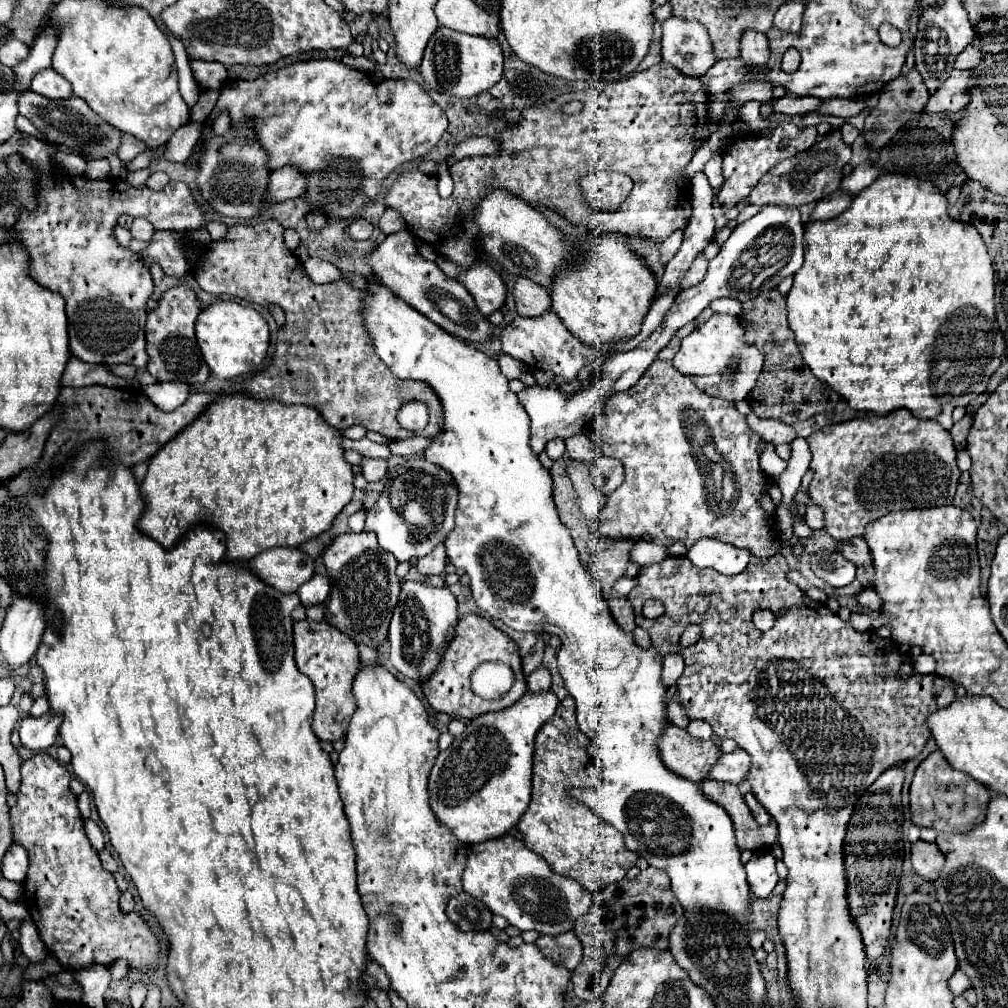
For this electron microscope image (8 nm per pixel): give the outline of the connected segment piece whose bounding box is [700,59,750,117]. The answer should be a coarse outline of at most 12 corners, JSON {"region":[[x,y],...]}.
{"region":[[742,59],[718,61],[700,77],[714,95],[710,117],[724,115],[728,91],[748,81]]}

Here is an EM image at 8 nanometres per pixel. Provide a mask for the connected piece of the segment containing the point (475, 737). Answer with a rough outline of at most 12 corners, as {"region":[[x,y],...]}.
{"region":[[552,691],[472,719],[430,773],[462,843],[516,827]]}

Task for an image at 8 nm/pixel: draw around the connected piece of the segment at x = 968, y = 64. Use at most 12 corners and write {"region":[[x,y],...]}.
{"region":[[969,45],[954,61],[954,68],[971,70],[983,59],[978,48]]}

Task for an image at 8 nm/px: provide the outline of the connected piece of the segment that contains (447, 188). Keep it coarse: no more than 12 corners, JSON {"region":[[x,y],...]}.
{"region":[[446,162],[438,167],[438,195],[448,199],[454,191],[454,181]]}

